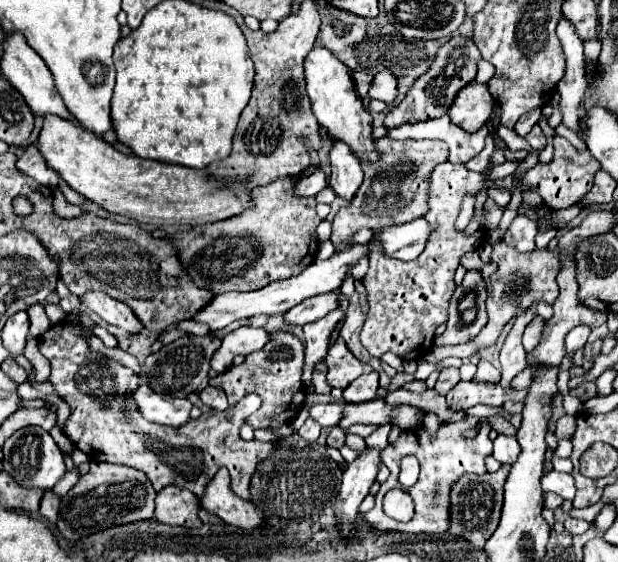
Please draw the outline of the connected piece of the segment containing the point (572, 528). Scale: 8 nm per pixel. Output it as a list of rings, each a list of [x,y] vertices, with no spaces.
[[[569,517],[569,519],[565,521],[565,529],[567,529],[571,535],[585,533],[589,527],[591,527],[591,523],[587,523],[585,519],[575,519],[575,517]]]

